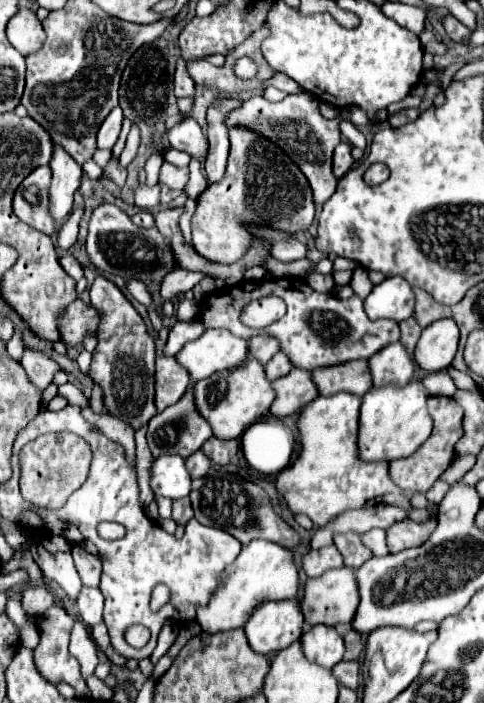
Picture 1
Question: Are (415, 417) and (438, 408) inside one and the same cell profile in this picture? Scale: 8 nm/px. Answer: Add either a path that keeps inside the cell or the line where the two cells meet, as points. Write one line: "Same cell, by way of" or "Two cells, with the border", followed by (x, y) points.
Two cells, with the border (389, 463), (397, 460), (397, 458), (411, 456), (431, 435), (433, 421), (427, 410), (427, 398), (430, 395)

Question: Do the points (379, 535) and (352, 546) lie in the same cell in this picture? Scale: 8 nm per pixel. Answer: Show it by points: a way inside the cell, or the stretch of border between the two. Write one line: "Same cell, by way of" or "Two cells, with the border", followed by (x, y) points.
Two cells, with the border (360, 535), (360, 539), (363, 541), (363, 544), (367, 546), (368, 549), (371, 549), (371, 552), (373, 552), (374, 556)

